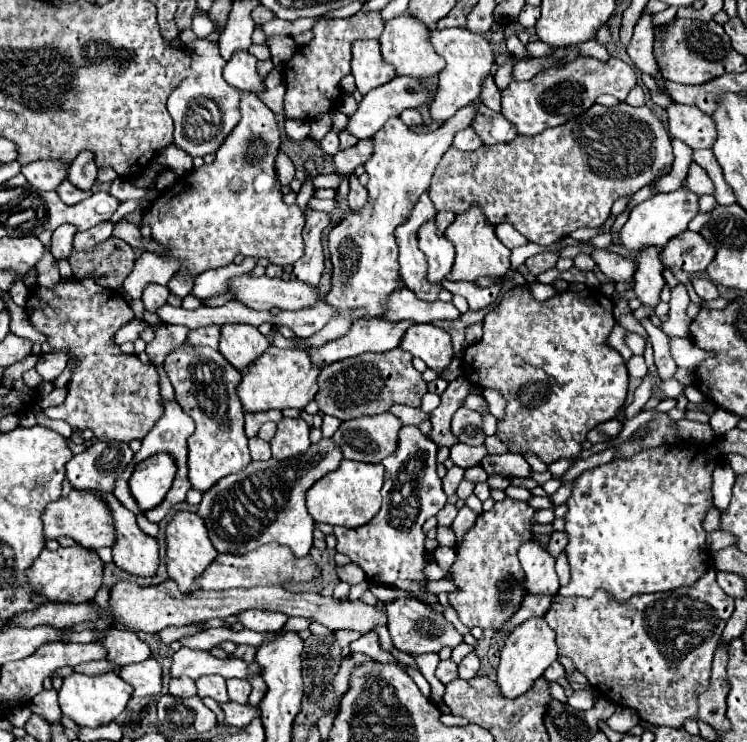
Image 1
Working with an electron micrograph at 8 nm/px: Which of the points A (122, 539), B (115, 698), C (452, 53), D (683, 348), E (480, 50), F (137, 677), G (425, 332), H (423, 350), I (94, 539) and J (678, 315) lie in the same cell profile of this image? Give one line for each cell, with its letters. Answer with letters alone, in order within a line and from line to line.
A
B
C E
D
F
G H
I
J

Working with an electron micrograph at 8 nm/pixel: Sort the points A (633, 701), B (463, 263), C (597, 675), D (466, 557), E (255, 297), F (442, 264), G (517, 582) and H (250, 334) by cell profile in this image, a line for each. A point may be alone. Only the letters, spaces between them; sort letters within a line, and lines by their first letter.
A C
B
D G
E
F
H

